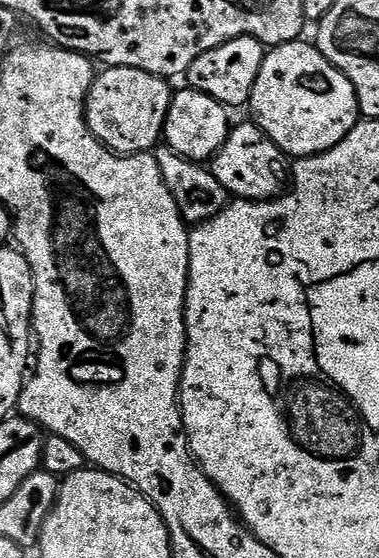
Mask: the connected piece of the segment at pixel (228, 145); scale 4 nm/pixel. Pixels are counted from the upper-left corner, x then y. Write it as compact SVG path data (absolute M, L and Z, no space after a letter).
M251 120L241 123L240 126L238 123L232 129L225 144L216 152L215 157L210 159L209 169L227 189L228 195L249 202L274 198L289 182L288 155L284 154L281 148L277 148L277 144L269 140L265 131Z

